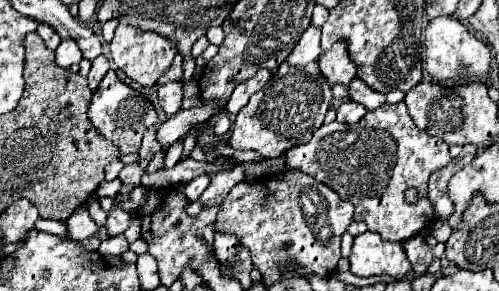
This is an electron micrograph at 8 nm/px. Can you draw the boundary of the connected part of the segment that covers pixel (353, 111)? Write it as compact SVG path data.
M344 101L340 107L338 107L338 115L336 115L336 121L340 123L356 123L358 119L362 119L362 115L366 113L366 107L362 107L360 103L354 103L354 101Z

